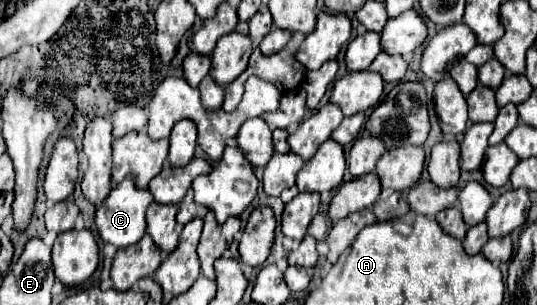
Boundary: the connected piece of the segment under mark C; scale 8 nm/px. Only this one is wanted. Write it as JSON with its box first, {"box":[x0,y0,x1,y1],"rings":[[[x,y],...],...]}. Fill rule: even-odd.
{"box":[95,175,153,249],"rings":[[[133,175],[125,177],[119,185],[115,185],[111,189],[111,193],[103,201],[103,205],[97,207],[95,225],[97,225],[97,231],[99,231],[101,239],[105,243],[115,245],[117,249],[135,245],[145,235],[145,227],[147,227],[147,223],[145,223],[145,211],[147,211],[147,207],[151,203],[153,203],[153,195],[149,191],[145,191],[145,189],[135,187],[135,177]]]}

